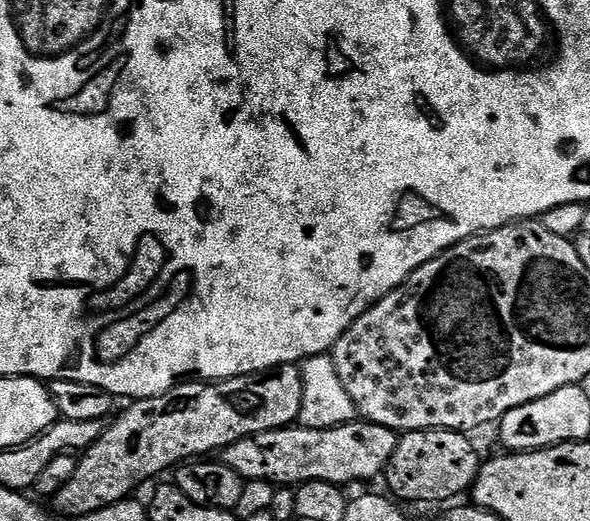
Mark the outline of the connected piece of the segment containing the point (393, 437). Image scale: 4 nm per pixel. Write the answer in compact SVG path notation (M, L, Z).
M352 422L325 430L292 426L246 436L222 449L221 460L244 481L268 480L276 486L298 486L310 480L320 480L348 486L354 480L382 477L398 441L399 436L393 429L366 422Z

